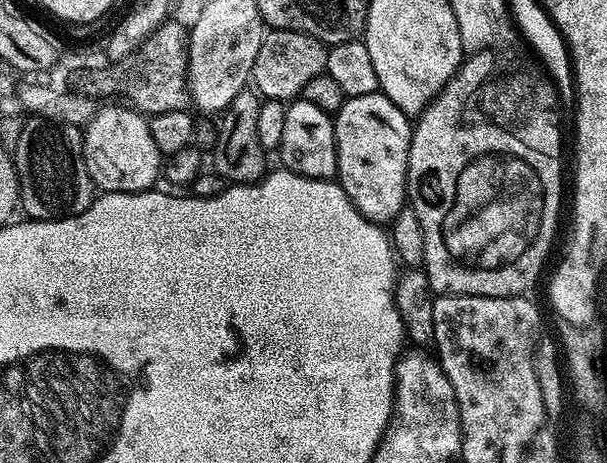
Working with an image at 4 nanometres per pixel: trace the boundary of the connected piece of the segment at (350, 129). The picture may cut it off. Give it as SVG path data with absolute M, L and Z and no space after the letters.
M377 90L370 94L347 97L340 111L335 113L334 123L336 126L336 171L340 187L367 220L381 226L387 225L395 220L398 213L406 207L408 155L413 129L410 117L402 110L398 110L398 106L394 106L394 102L390 102L390 98L386 98L383 92Z

